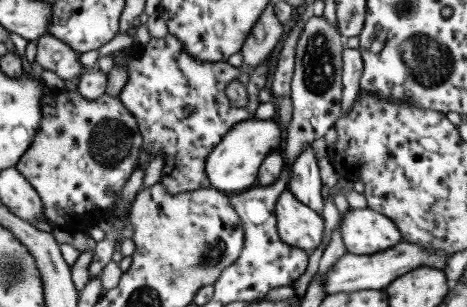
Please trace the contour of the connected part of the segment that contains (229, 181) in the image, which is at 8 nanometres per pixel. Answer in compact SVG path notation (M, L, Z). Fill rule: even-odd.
M248 119L235 124L208 155L205 171L210 184L227 194L235 194L250 189L257 182L257 174L262 161L282 144L282 129L270 119Z

